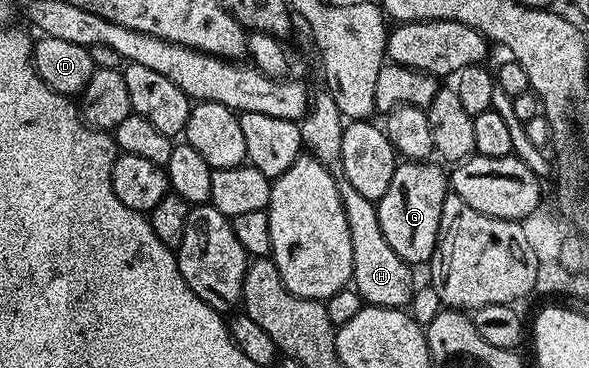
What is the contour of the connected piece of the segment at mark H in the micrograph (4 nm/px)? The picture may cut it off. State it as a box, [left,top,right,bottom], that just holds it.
[299,92,415,310]

